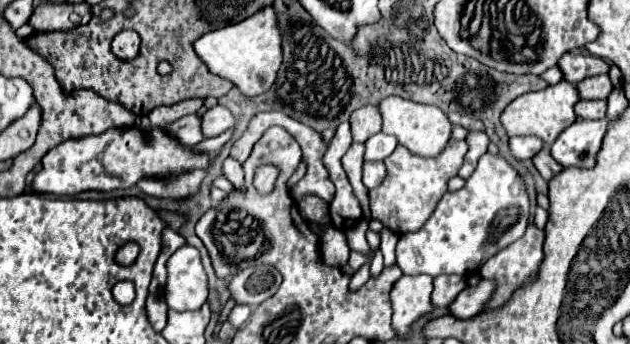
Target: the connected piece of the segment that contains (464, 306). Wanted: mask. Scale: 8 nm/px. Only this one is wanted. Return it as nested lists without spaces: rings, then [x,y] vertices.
[[[481,279],[481,283],[477,287],[465,287],[461,291],[461,295],[453,301],[449,311],[461,319],[469,319],[469,317],[483,313],[487,301],[495,293],[495,285],[497,283],[493,279]]]

